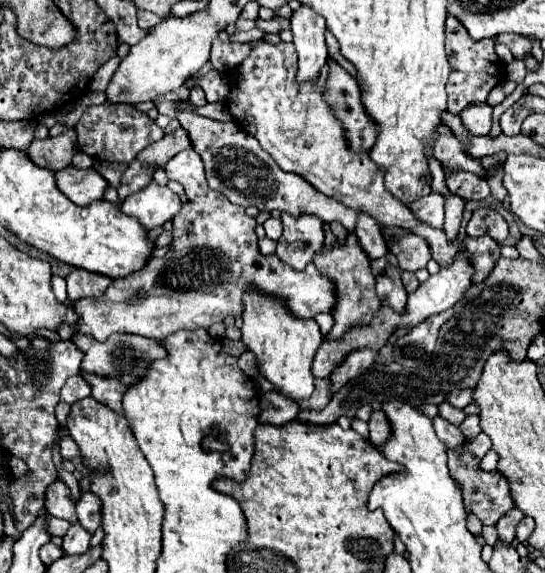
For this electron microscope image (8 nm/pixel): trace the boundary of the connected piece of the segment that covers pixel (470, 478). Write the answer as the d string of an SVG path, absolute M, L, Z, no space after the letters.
M447 449L447 453L449 453L451 475L463 485L465 509L475 513L483 525L495 525L497 519L501 519L501 515L505 515L505 511L511 511L515 507L511 493L509 493L509 483L505 481L505 477L499 471L491 471L491 473L481 471L479 459L475 459L469 451L463 451L463 457L459 457L459 451L455 451L455 449Z

